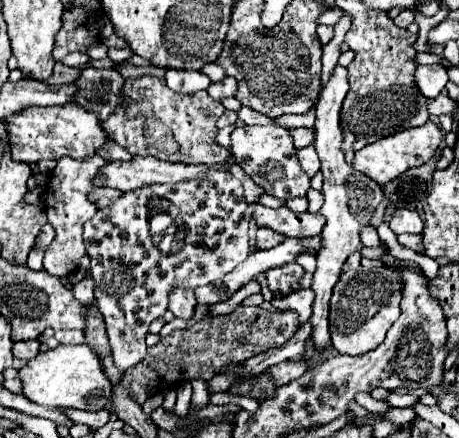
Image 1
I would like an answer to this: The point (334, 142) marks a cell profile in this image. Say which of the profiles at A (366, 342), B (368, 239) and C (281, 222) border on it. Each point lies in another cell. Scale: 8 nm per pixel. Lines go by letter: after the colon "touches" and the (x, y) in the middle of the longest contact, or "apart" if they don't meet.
A: touches (328, 310)
B: touches (359, 233)
C: touches (325, 222)

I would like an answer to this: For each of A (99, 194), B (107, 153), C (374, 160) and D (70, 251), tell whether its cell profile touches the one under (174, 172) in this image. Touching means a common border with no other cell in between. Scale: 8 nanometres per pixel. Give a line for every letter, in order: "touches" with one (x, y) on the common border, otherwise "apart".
A: touches (110, 187)
B: touches (119, 160)
C: apart
D: touches (97, 175)

